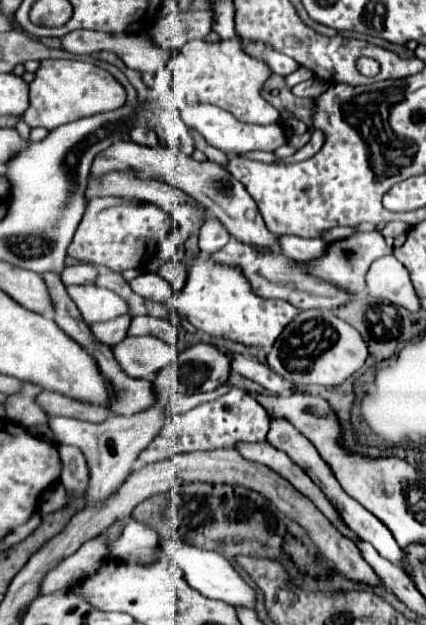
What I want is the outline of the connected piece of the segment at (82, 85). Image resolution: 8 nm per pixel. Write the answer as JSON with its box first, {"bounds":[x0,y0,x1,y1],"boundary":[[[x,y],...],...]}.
{"bounds":[24,60,126,130],"boundary":[[[42,60],[40,68],[30,82],[30,108],[24,112],[24,122],[30,128],[44,126],[48,130],[58,128],[60,124],[94,116],[100,112],[112,112],[126,102],[126,90],[120,82],[106,70],[80,62],[80,60]]]}

